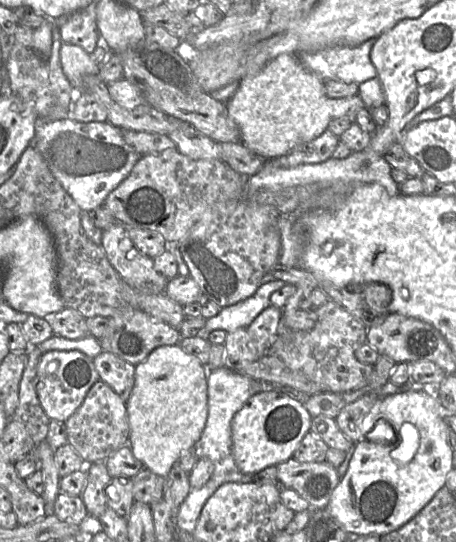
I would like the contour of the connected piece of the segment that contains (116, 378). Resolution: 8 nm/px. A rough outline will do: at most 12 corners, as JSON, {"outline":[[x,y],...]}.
{"outline":[[108,351],[93,363],[99,379],[127,401],[135,365]]}

